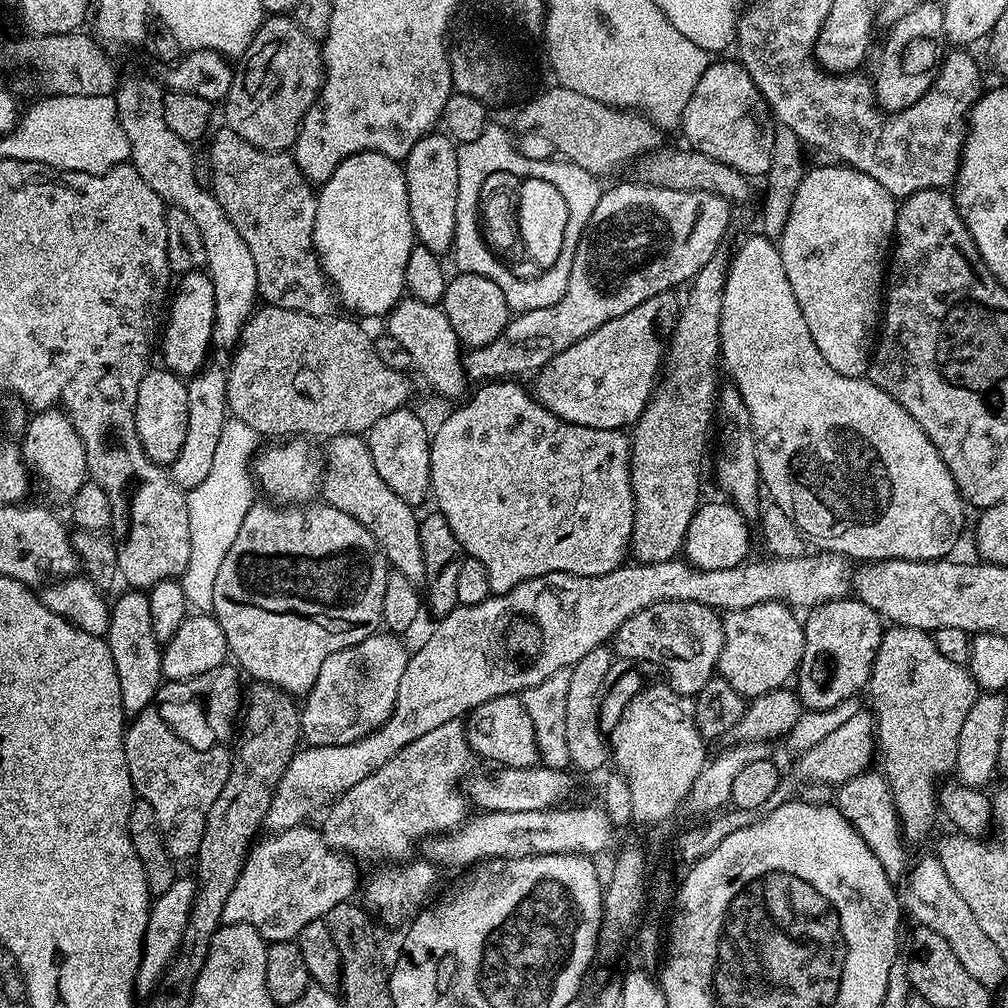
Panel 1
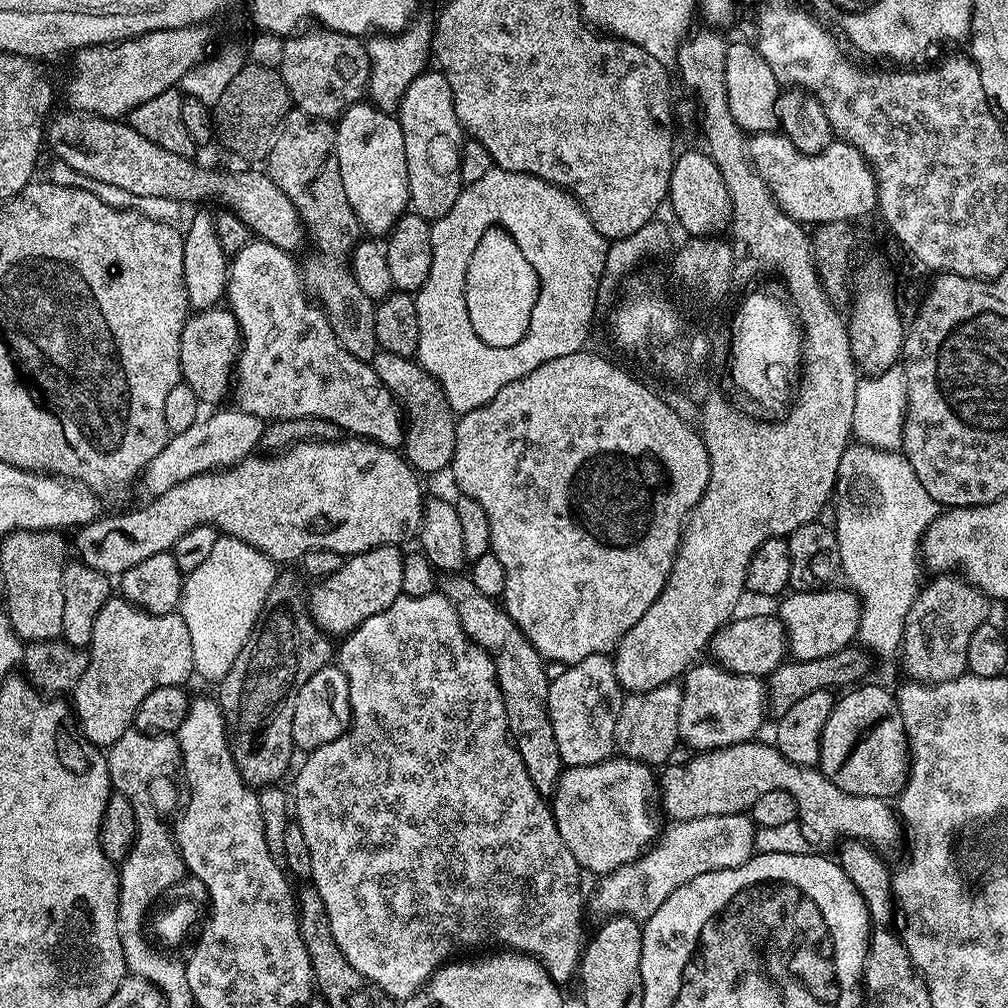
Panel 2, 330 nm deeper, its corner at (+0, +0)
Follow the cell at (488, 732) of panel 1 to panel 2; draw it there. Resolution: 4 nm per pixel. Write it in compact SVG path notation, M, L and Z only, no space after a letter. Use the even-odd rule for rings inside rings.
M616 754L590 766L565 767L550 797L550 807L558 834L570 846L570 854L574 854L581 869L603 874L634 862L657 839L657 809L648 808L657 800L657 773L642 761Z

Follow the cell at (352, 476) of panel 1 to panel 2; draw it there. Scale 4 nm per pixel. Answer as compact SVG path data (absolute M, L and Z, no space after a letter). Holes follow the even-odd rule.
M444 574L439 577L438 591L440 595L458 610L458 620L462 622L462 630L481 648L486 650L494 661L496 681L500 693L504 695L508 730L515 743L518 754L522 758L522 766L526 766L526 774L530 774L530 782L534 782L534 790L542 797L551 797L558 786L558 778L565 769L565 764L558 754L558 742L554 742L554 726L550 726L548 713L548 685L545 659L534 650L534 646L522 634L522 630L508 617L508 613L497 601L486 598L486 594L478 594L478 586L474 586L471 575Z

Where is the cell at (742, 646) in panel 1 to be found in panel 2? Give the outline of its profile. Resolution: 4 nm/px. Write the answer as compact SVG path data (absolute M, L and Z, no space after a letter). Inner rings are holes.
M836 587L821 588L818 592L792 590L779 601L781 604L778 615L784 623L784 632L788 635L791 659L826 658L838 650L849 647L859 637L860 597L847 587Z

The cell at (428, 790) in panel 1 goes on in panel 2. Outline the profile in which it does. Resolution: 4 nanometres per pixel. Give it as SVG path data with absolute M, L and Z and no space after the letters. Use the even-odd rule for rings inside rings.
M434 591L422 598L410 598L402 594L390 606L386 606L386 610L374 614L374 618L366 618L366 622L359 624L352 633L339 641L338 667L346 674L350 686L352 722L343 734L334 738L334 742L326 742L326 746L318 746L313 752L309 752L303 757L305 759L304 765L301 766L300 773L296 776L294 820L295 823L299 824L303 837L306 838L306 843L309 846L310 859L313 863L310 883L316 887L318 894L322 894L322 902L326 902L326 914L330 918L330 930L334 934L334 942L338 942L342 954L346 954L346 962L350 962L350 966L354 966L354 970L358 970L358 974L366 977L369 984L375 984L393 1000L403 1002L409 996L413 996L436 973L437 968L449 963L457 955L456 948L476 948L479 944L486 943L487 940L493 940L496 946L503 946L513 952L522 952L526 956L534 957L548 971L550 978L555 980L557 985L564 986L564 983L571 976L573 979L577 975L582 949L586 943L586 932L584 936L583 924L584 908L586 912L586 892L580 889L582 869L579 862L574 858L574 854L570 854L570 846L566 846L566 842L562 842L562 834L558 834L558 826L552 817L549 801L540 796L538 790L534 790L534 782L530 782L530 774L526 774L526 766L522 766L522 758L518 754L508 730L504 695L500 693L500 687L496 681L494 661L492 661L491 656L468 637L466 630L462 630L462 622L458 620L458 610L454 610L451 602L445 596L440 595L439 591Z

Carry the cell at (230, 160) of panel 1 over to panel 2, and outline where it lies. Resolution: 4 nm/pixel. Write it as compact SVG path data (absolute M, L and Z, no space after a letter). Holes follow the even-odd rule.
M292 110L276 133L277 141L266 159L266 175L278 186L296 208L304 223L307 239L320 253L302 260L302 279L313 301L324 311L330 330L354 358L375 361L378 345L374 334L376 304L354 282L354 276L345 259L362 239L362 229L342 186L336 153L336 129L332 120L318 120Z

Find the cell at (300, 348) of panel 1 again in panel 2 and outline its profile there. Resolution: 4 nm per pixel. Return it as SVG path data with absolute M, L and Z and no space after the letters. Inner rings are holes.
M227 307L207 308L204 312L193 311L185 320L180 339L180 374L183 383L190 386L201 405L220 406L225 403L224 395L230 392L239 343L236 319Z

